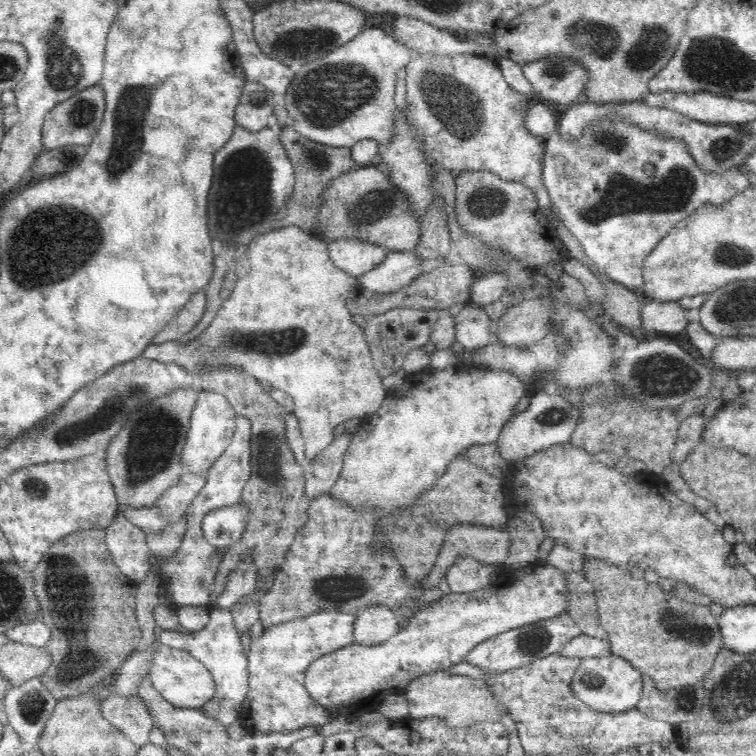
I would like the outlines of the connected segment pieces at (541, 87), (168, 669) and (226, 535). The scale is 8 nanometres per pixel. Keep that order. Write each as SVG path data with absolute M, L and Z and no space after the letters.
M548 56L526 62L521 67L540 98L557 105L558 115L562 116L570 106L582 100L582 89L589 74L577 60Z
M158 642L154 660L150 662L149 679L164 700L178 708L200 709L215 693L212 673L195 656L161 642Z
M241 501L236 506L226 506L212 510L206 514L202 522L202 530L205 539L212 546L215 546L220 552L228 548L230 545L237 543L242 538L242 533L246 529L249 519L249 508L245 502Z

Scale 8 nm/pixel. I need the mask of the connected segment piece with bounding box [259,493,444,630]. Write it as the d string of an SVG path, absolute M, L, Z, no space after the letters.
M329 493L320 494L314 500L308 508L307 524L298 530L284 562L274 574L270 592L259 600L259 619L264 630L320 610L357 614L370 606L399 610L406 605L413 611L444 596L438 586L421 588L418 580L409 580L393 552L385 546L385 540L375 542L380 528L378 510L371 506L360 510L353 510L351 506L342 508L344 502L338 502Z

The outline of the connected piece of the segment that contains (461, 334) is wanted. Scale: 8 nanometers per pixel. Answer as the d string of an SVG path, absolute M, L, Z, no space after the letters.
M465 304L456 318L455 341L468 351L492 342L491 319L484 308Z

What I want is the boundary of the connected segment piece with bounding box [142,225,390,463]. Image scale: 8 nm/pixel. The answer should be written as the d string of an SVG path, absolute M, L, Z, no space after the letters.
M296 225L266 232L266 234L262 234L262 236L253 238L250 245L245 248L245 254L238 258L236 264L236 287L234 291L232 291L230 298L222 302L222 307L218 315L204 332L201 332L193 339L188 339L186 342L178 340L163 342L162 344L152 344L142 352L142 356L150 360L165 362L166 364L174 363L178 366L182 366L196 378L202 374L202 370L208 368L208 366L233 366L233 368L237 366L239 370L243 370L243 372L247 372L250 376L254 376L254 379L256 379L258 383L268 382L273 389L278 388L278 390L290 394L294 401L293 412L300 421L300 429L302 429L302 437L304 437L305 454L303 460L305 463L310 463L322 450L332 444L334 428L336 428L338 424L342 424L344 421L350 420L350 418L359 418L363 421L381 407L386 395L390 392L384 390L382 384L383 378L378 376L377 370L375 369L375 362L373 361L372 353L370 352L370 347L368 346L368 341L366 341L366 335L364 335L362 327L352 321L353 315L347 308L348 294L358 286L357 278L354 276L350 277L350 274L347 274L346 270L340 270L332 263L327 243L316 236L312 236L310 232L306 232Z

